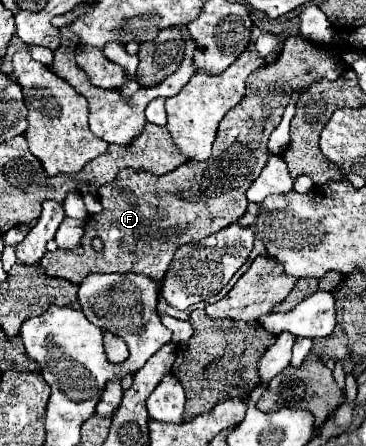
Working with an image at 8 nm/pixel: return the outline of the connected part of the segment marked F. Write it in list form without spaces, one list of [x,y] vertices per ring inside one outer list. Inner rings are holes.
[[[289,36],[275,64],[269,68],[257,68],[249,74],[241,104],[233,106],[219,122],[209,160],[189,160],[163,176],[135,172],[131,168],[121,170],[113,182],[97,190],[103,210],[101,214],[87,218],[81,244],[75,250],[55,250],[41,258],[45,274],[81,284],[89,274],[137,272],[161,282],[177,246],[203,240],[205,236],[237,222],[245,214],[245,192],[269,158],[269,134],[279,126],[291,96],[295,92],[301,94],[309,84],[321,78],[337,80],[341,72],[349,70],[341,58],[349,48],[349,44],[321,46],[303,36]],[[95,236],[103,240],[101,252],[95,252],[91,246],[91,238]]]

